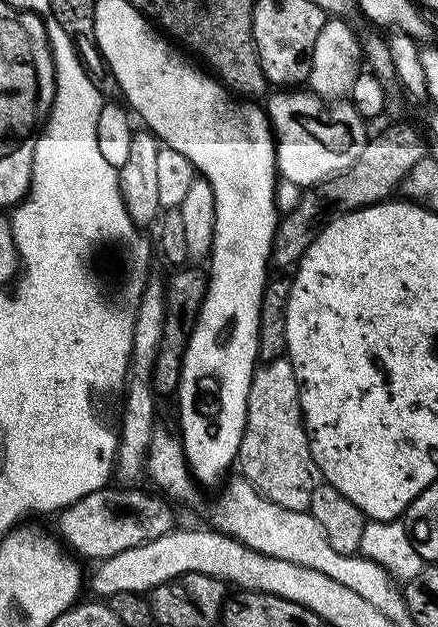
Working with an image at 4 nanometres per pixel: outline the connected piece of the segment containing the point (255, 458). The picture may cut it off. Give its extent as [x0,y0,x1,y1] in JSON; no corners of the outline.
[237,360,319,511]

